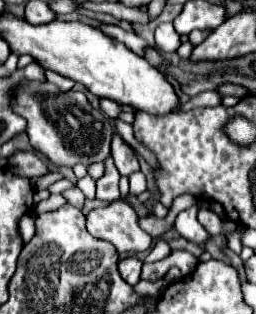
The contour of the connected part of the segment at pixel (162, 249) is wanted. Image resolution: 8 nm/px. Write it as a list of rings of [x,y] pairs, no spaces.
[[[159,240],[159,242],[155,242],[155,246],[151,248],[151,252],[149,252],[149,256],[145,258],[145,262],[163,260],[163,258],[167,258],[167,254],[171,254],[171,246],[169,246],[165,240]]]

